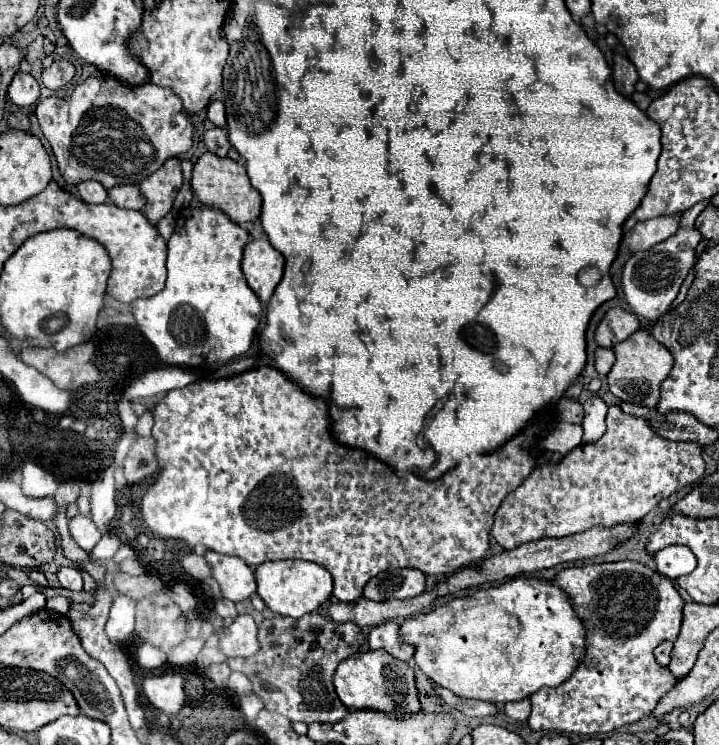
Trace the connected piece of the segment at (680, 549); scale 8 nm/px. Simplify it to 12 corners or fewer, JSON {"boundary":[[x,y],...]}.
{"boundary":[[673,544],[655,552],[659,574],[679,578],[697,560],[689,548]]}

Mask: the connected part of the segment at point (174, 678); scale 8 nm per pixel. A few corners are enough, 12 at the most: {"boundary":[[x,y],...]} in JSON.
{"boundary":[[178,672],[145,678],[147,700],[168,716],[185,703]]}

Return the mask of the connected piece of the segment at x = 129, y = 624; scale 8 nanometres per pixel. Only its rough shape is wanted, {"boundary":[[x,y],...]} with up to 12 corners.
{"boundary":[[117,596],[107,620],[113,644],[133,634],[133,604]]}

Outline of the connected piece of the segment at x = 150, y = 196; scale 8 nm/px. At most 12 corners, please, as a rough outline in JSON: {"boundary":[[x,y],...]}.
{"boundary":[[167,158],[139,184],[141,214],[165,218],[183,184],[181,160]]}

